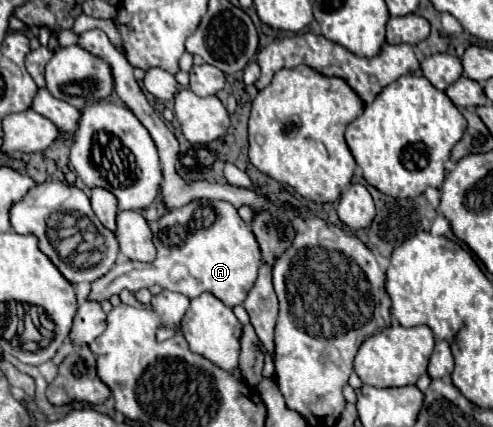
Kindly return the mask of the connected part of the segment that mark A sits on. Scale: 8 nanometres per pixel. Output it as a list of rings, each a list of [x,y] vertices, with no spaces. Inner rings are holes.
[[[198,199],[176,209],[168,209],[158,219],[154,245],[158,253],[152,263],[118,261],[104,277],[100,277],[100,281],[92,283],[88,299],[102,303],[104,299],[118,295],[122,289],[134,293],[142,287],[160,285],[162,289],[182,293],[190,299],[208,291],[224,305],[234,307],[246,299],[248,291],[256,283],[260,249],[250,227],[226,201]]]

